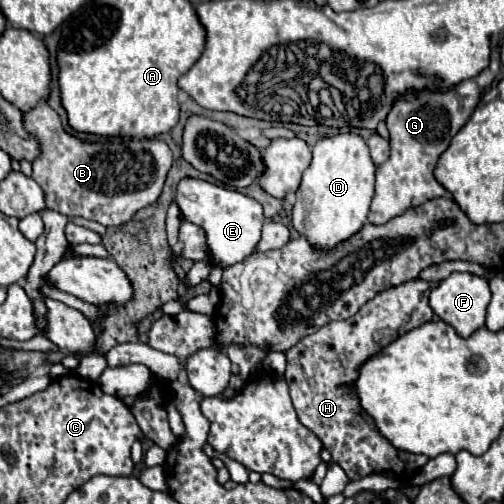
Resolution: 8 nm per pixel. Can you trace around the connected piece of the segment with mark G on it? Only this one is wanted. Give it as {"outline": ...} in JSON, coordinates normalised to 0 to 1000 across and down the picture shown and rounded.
{"outline":[[[976,103],[972,131],[944,155],[913,163],[893,183],[829,183],[829,187],[802,187],[774,218],[766,234],[766,250],[774,258],[774,313],[750,329],[746,337],[746,381],[734,409],[730,437],[738,444],[762,444],[774,433],[798,425],[806,413],[833,409],[857,393],[885,389],[885,377],[861,353],[861,329],[869,310],[889,294],[897,270],[929,242],[933,226],[940,222],[952,183],[976,167],[980,151],[988,147],[992,131],[992,103]]]}

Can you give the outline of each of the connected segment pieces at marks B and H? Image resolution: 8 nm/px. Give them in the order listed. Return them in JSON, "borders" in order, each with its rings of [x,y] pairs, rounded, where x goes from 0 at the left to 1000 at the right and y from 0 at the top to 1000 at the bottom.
{"borders":[[[[79,202],[63,222],[48,226],[48,254],[79,278],[83,310],[63,325],[63,353],[83,369],[91,385],[91,413],[111,417],[135,433],[163,429],[171,437],[198,440],[206,448],[234,448],[262,437],[262,429],[306,405],[325,373],[333,337],[341,333],[341,302],[317,274],[214,274],[206,282],[171,282],[131,262],[115,222],[91,202]]],[[[833,552],[770,571],[726,599],[698,631],[639,647],[627,663],[599,671],[583,690],[567,698],[567,758],[575,766],[575,790],[587,810],[591,833],[615,849],[643,889],[655,897],[694,952],[714,952],[730,940],[786,944],[813,956],[817,944],[849,917],[845,905],[821,905],[786,893],[766,869],[758,869],[706,794],[687,770],[706,750],[706,730],[754,690],[770,687],[794,663],[849,639],[861,619],[849,603],[849,587],[865,563]]]]}

